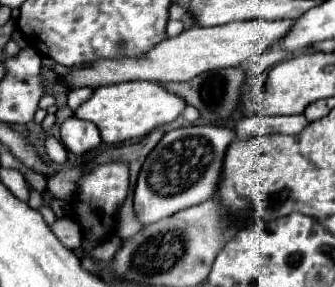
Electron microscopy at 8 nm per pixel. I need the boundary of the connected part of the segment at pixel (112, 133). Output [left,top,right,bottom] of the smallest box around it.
[75,81,185,145]

